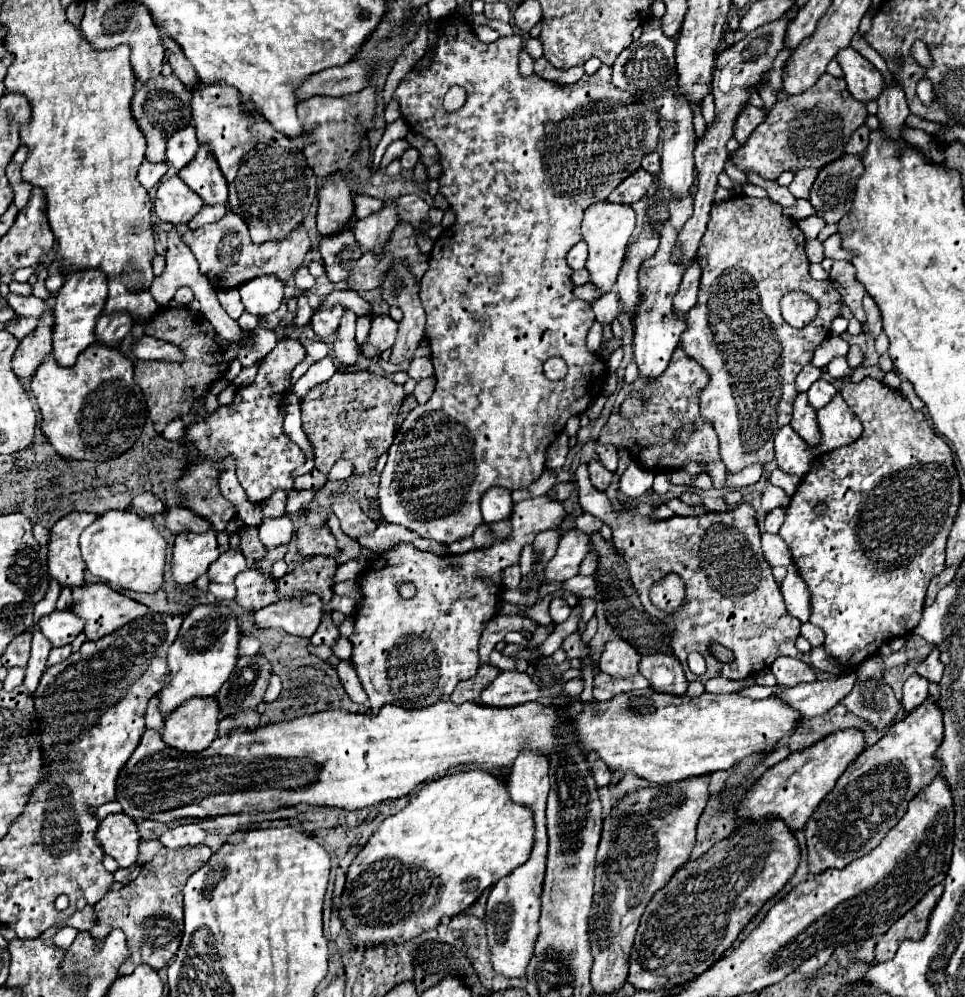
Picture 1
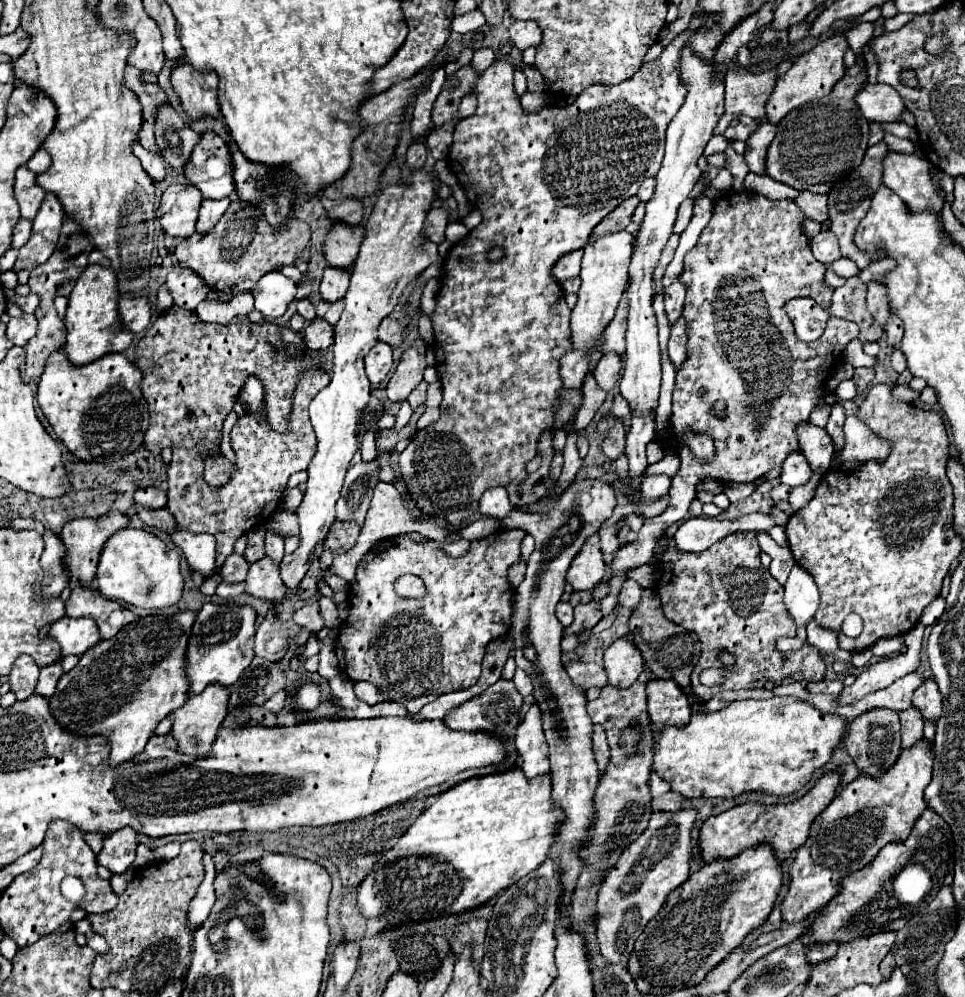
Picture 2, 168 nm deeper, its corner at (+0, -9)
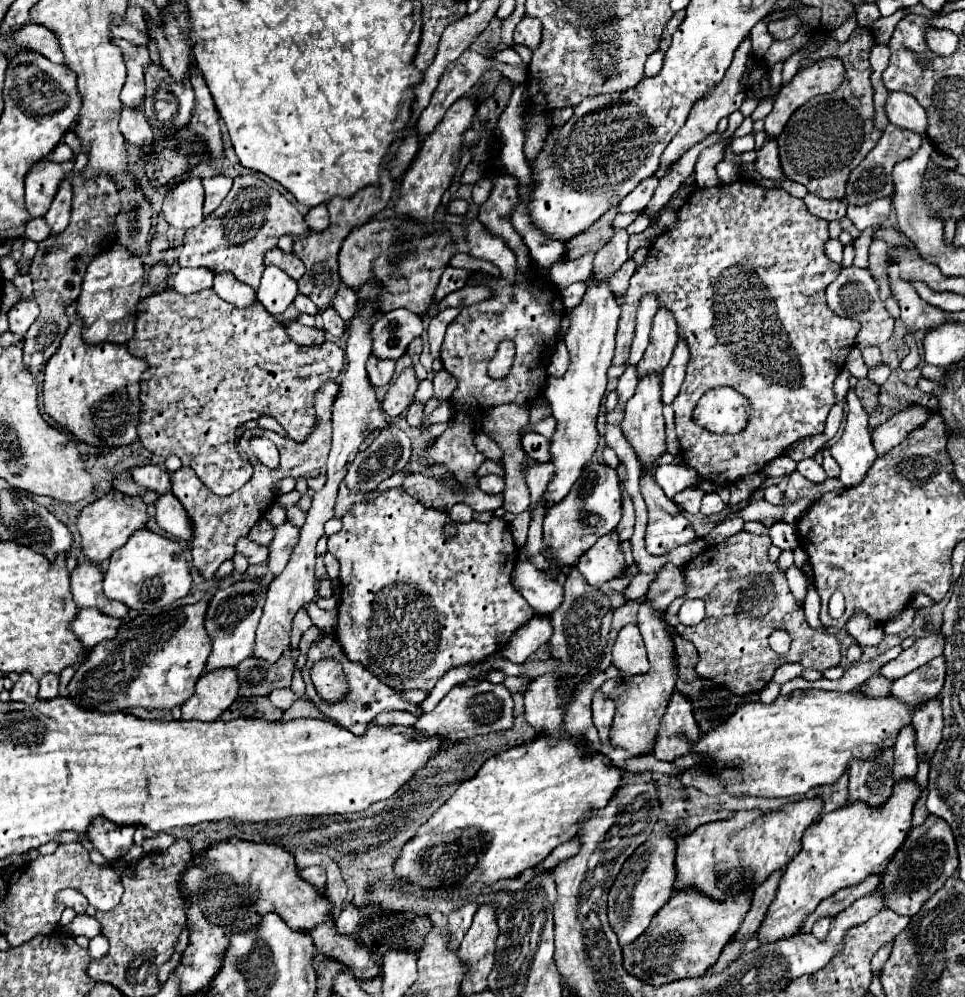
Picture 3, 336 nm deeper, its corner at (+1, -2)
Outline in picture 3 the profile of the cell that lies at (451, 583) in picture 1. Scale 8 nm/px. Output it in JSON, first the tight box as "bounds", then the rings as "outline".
{"bounds":[327,488,535,692],"outline":[[[391,488],[391,490],[385,490],[383,494],[379,494],[377,500],[355,504],[341,518],[341,522],[343,522],[343,528],[337,534],[329,536],[329,542],[327,542],[327,550],[341,564],[339,582],[341,582],[343,596],[341,596],[341,604],[339,604],[339,622],[337,622],[337,628],[335,628],[335,636],[337,636],[339,644],[341,644],[345,656],[351,662],[363,664],[381,682],[385,682],[391,688],[397,688],[401,692],[403,690],[427,690],[427,692],[433,690],[433,686],[439,682],[439,678],[445,672],[453,670],[453,668],[461,668],[461,666],[473,666],[473,664],[485,660],[487,656],[491,656],[493,652],[501,650],[509,642],[511,634],[519,626],[523,626],[527,620],[531,620],[533,614],[535,614],[533,608],[529,608],[527,600],[513,588],[511,572],[515,568],[517,548],[513,544],[511,528],[509,528],[509,524],[503,518],[491,518],[489,522],[477,522],[477,520],[473,520],[469,524],[457,524],[457,534],[451,536],[451,538],[445,538],[443,532],[441,532],[441,526],[445,522],[451,522],[445,512],[439,512],[439,510],[433,510],[433,508],[425,508],[421,502],[417,502],[415,498],[411,498],[409,494],[405,494],[401,488]]]}

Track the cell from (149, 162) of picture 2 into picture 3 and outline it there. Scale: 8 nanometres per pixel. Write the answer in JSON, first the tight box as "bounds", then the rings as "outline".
{"bounds":[119,108,153,148],"outline":[[[123,108],[119,130],[127,142],[131,142],[139,148],[145,144],[153,144],[153,130],[151,130],[151,126],[141,110]]]}

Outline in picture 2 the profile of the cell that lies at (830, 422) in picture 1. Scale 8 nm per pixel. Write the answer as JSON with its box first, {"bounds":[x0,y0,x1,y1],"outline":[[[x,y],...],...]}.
{"bounds":[840,415,892,461],"outline":[[[856,415],[846,417],[846,425],[844,425],[844,435],[846,435],[846,445],[840,453],[840,461],[884,461],[890,451],[892,445],[886,439],[880,439],[874,431],[870,431],[870,427],[866,427],[866,423],[862,423]]]}

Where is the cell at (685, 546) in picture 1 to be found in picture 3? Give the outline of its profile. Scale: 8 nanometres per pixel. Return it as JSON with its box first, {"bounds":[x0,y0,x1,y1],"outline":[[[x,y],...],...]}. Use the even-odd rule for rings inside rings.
{"bounds":[665,530,841,696],"outline":[[[743,530],[721,544],[709,546],[685,564],[683,576],[687,592],[675,598],[665,610],[665,622],[685,640],[695,644],[699,652],[697,674],[721,684],[737,696],[761,692],[771,680],[775,668],[785,662],[799,662],[805,668],[825,672],[841,660],[839,642],[833,632],[813,630],[807,624],[801,604],[789,592],[785,574],[781,574],[775,562],[769,562],[767,558],[769,546],[769,536],[755,536]],[[687,598],[701,598],[705,602],[705,618],[695,626],[683,626],[677,620],[679,606]],[[777,628],[787,630],[793,638],[791,650],[785,656],[775,654],[767,642],[769,634]]]}

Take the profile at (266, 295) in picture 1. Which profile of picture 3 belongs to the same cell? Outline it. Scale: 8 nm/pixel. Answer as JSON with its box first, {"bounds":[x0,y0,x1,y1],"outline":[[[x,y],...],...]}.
{"bounds":[257,266,297,316],"outline":[[[267,266],[261,278],[261,286],[257,290],[257,300],[271,312],[273,316],[287,310],[287,306],[297,296],[297,282],[287,276],[277,266]]]}

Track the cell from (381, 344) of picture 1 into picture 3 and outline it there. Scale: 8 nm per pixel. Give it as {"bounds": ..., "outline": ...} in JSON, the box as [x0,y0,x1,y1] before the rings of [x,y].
{"bounds":[367,354,395,386],"outline":[[[373,354],[367,360],[367,374],[373,386],[389,384],[393,370],[395,370],[395,360],[381,360],[381,358],[375,358]]]}

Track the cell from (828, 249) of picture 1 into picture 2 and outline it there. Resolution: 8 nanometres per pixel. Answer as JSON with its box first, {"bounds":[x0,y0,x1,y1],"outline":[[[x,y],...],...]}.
{"bounds":[858,257,896,283],"outline":[[[888,257],[888,259],[882,259],[882,261],[870,263],[866,269],[862,269],[862,271],[858,273],[858,277],[862,277],[864,283],[868,283],[868,281],[872,281],[872,279],[880,281],[880,279],[884,279],[884,275],[890,273],[892,269],[896,269],[896,261]]]}

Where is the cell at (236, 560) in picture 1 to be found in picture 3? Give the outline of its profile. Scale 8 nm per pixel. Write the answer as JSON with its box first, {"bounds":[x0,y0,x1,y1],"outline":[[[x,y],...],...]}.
{"bounds":[235,538,267,564],"outline":[[[241,538],[235,546],[235,552],[241,552],[249,564],[261,564],[267,560],[267,548],[265,546],[257,546],[255,542]]]}

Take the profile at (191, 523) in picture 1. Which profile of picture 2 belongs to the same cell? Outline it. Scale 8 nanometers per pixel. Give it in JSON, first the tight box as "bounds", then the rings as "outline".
{"bounds":[132,505,176,533],"outline":[[[132,505],[132,513],[140,515],[140,519],[146,523],[146,525],[152,525],[152,527],[158,527],[166,533],[172,533],[176,529],[176,521],[172,517],[172,513],[164,507],[164,509],[150,509],[150,507],[142,507],[142,505]]]}

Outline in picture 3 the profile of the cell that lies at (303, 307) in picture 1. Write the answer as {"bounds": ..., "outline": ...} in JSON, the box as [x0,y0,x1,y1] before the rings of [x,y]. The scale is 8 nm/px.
{"bounds":[293,294,319,314],"outline":[[[299,294],[293,304],[295,304],[295,308],[297,308],[299,312],[307,312],[307,314],[317,314],[317,312],[319,312],[319,308],[317,308],[307,296],[303,296],[303,294]]]}

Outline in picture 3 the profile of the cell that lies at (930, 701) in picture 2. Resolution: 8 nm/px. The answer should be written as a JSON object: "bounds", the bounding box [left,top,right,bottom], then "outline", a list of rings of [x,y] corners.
{"bounds":[913,698,943,756],"outline":[[[937,698],[929,700],[929,704],[923,704],[921,708],[915,708],[913,728],[917,732],[917,752],[919,752],[919,756],[923,756],[923,754],[933,756],[937,744],[941,742],[941,728],[943,728],[941,702]]]}

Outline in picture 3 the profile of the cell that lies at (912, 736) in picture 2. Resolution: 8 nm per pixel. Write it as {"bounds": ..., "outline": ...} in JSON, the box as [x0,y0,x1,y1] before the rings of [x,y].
{"bounds":[893,724,917,778],"outline":[[[907,724],[895,742],[895,766],[893,778],[913,778],[917,774],[917,752],[913,748],[913,728]]]}

